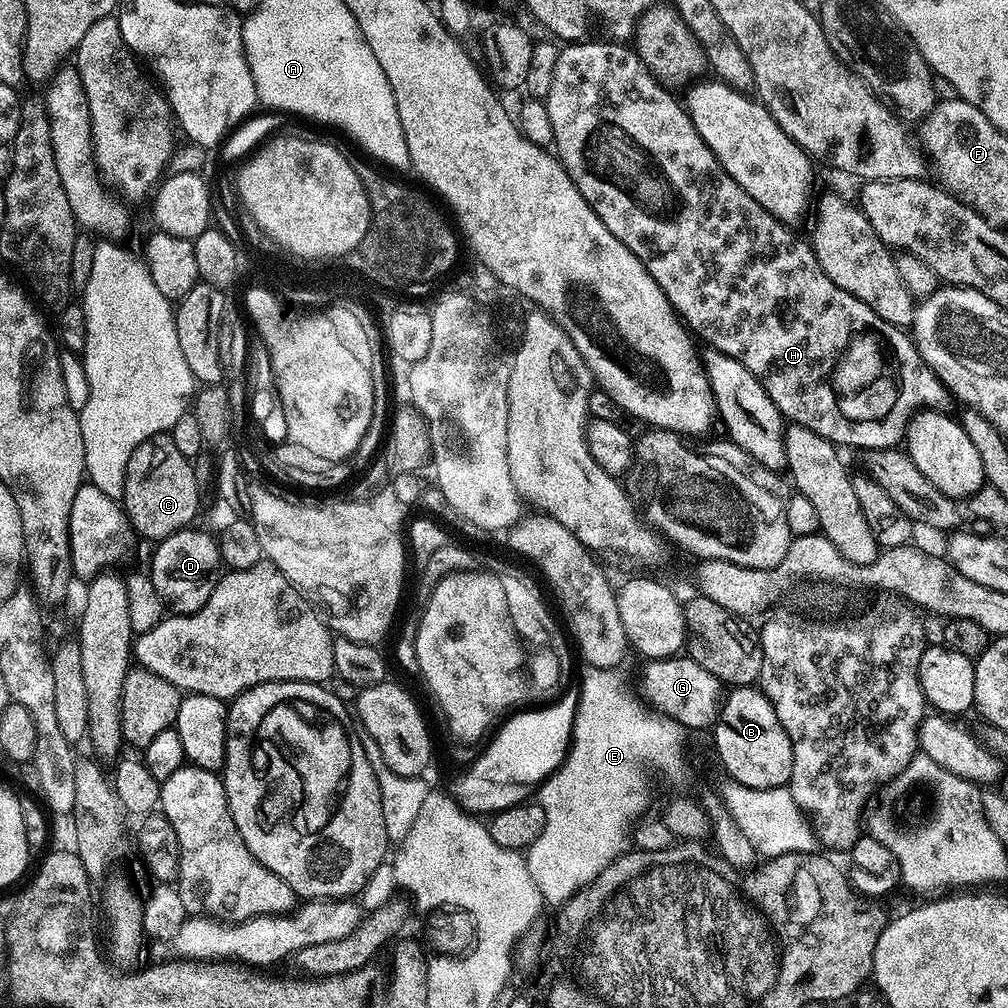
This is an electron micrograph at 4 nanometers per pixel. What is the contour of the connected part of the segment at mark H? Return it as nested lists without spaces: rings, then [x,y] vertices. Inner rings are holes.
[[[590,41],[572,42],[559,49],[552,71],[550,90],[543,103],[549,112],[553,127],[552,143],[555,155],[570,174],[574,186],[578,186],[582,198],[586,198],[586,202],[596,211],[606,230],[610,230],[610,234],[616,232],[616,216],[612,216],[612,200],[620,200],[620,208],[628,208],[628,212],[620,212],[620,240],[642,262],[642,266],[646,266],[649,274],[660,276],[658,286],[668,295],[668,301],[682,317],[685,325],[701,341],[708,340],[704,342],[718,349],[724,356],[742,362],[742,366],[746,366],[746,370],[750,370],[750,374],[754,374],[754,378],[762,382],[766,394],[770,394],[774,406],[778,406],[785,421],[806,426],[837,446],[849,444],[852,448],[860,448],[859,450],[897,447],[905,439],[908,423],[912,421],[913,416],[894,418],[894,422],[886,420],[890,416],[890,410],[904,406],[898,404],[902,394],[902,380],[894,370],[894,366],[900,364],[898,360],[900,356],[888,338],[878,346],[878,334],[874,334],[874,328],[870,328],[866,320],[866,318],[874,318],[874,310],[870,310],[866,302],[858,302],[854,294],[846,294],[842,286],[834,286],[834,282],[826,278],[822,266],[818,266],[818,258],[811,243],[807,239],[799,240],[792,233],[793,229],[789,225],[774,218],[774,214],[770,214],[762,206],[758,206],[758,202],[754,202],[754,198],[750,198],[750,194],[746,194],[746,190],[742,190],[742,186],[738,186],[738,182],[734,182],[734,178],[726,174],[726,170],[718,162],[710,146],[706,146],[706,142],[698,134],[685,105],[681,101],[679,104],[672,97],[673,93],[657,81],[631,47],[620,42]]]

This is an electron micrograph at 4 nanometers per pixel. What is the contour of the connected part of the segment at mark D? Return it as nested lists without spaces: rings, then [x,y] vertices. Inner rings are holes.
[[[189,526],[170,534],[155,545],[150,575],[158,594],[173,613],[197,612],[222,575],[220,546],[215,535],[199,532],[196,526]]]

